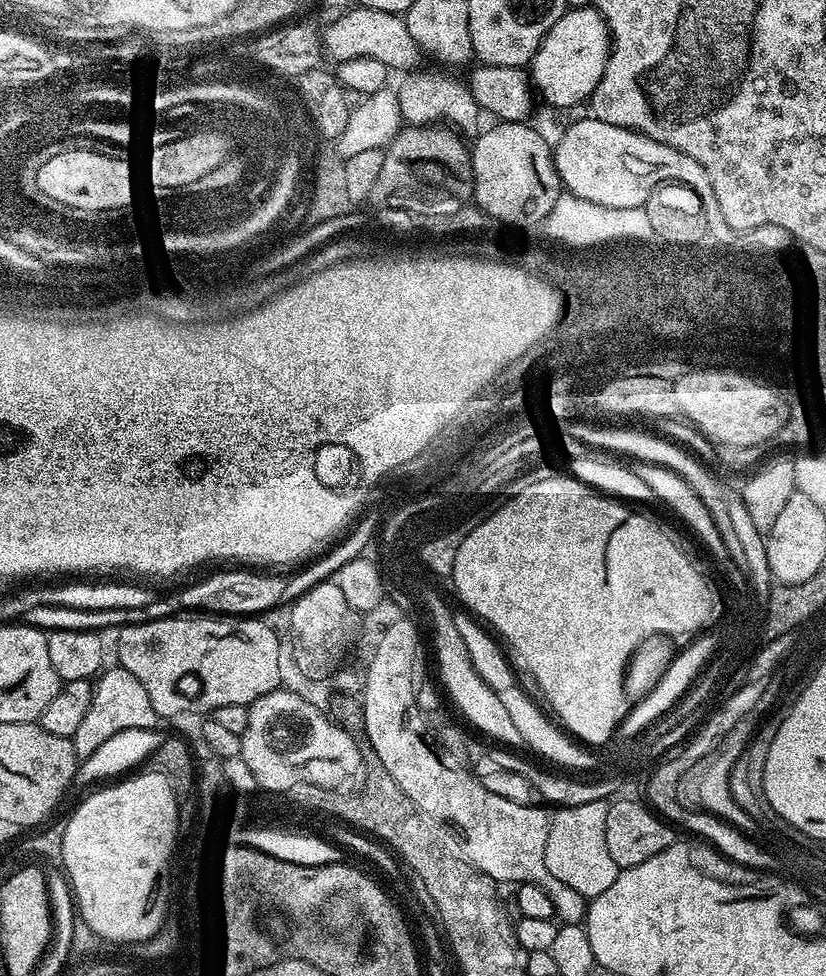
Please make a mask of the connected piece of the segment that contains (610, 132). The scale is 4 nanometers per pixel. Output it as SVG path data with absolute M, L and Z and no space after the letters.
M587 119L574 121L554 144L552 161L556 163L556 173L567 191L602 206L643 209L644 203L653 199L659 185L675 182L694 189L701 205L713 203L710 178L694 158L632 128Z

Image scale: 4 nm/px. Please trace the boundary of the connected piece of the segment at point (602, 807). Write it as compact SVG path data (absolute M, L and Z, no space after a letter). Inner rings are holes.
M605 799L569 808L557 807L548 822L546 870L550 870L558 882L570 886L570 890L576 890L585 898L602 894L602 890L607 890L621 872L614 858L610 858L610 850L606 850L608 806L609 801Z

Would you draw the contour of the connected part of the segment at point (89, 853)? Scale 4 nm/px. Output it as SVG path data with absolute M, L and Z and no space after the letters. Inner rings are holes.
M144 771L129 775L119 782L109 783L101 787L104 788L101 792L90 793L73 810L72 817L60 836L60 860L64 863L64 872L72 883L73 894L76 895L74 908L84 908L88 924L92 924L92 928L96 928L96 932L101 932L103 936L116 936L116 940L128 940L128 936L145 936L148 932L148 888L152 888L156 864L160 864L164 857L164 844L168 844L166 832L172 831L173 825L178 821L178 800L172 794L170 782L166 782L162 774Z

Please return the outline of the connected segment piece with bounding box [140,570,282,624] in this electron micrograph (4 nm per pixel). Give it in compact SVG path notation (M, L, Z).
M248 571L252 572L216 572L197 584L188 584L185 588L170 593L169 596L157 595L146 606L142 606L144 612L140 612L140 616L144 616L144 624L150 622L148 616L153 616L155 620L167 620L169 616L185 610L196 614L223 614L228 618L252 618L279 605L282 600L279 582L272 576L263 576L260 573L263 571Z

